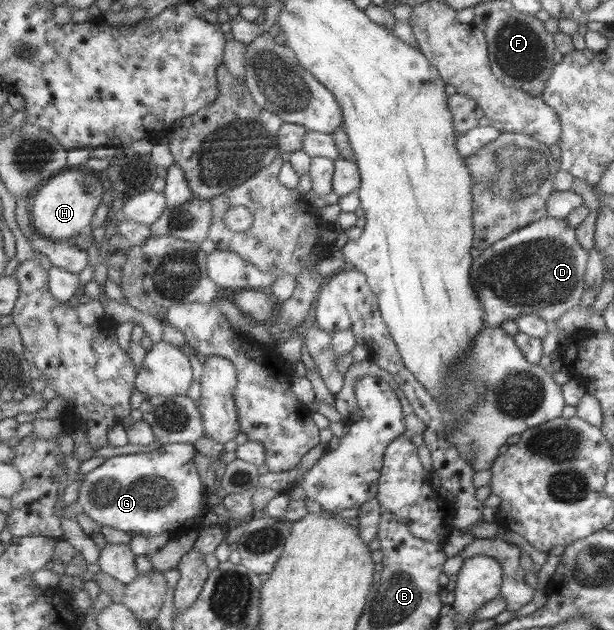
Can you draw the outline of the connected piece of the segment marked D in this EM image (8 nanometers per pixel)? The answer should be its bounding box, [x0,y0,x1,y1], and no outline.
[470,218,587,327]

